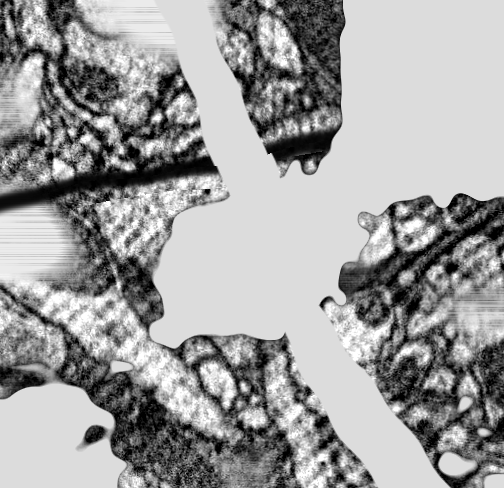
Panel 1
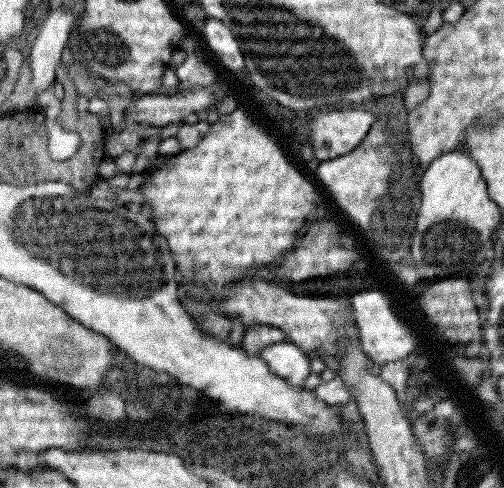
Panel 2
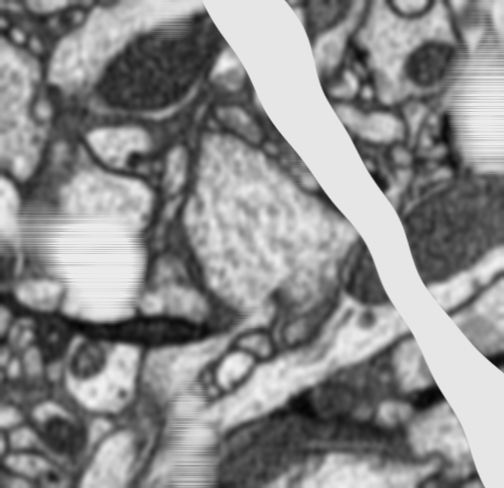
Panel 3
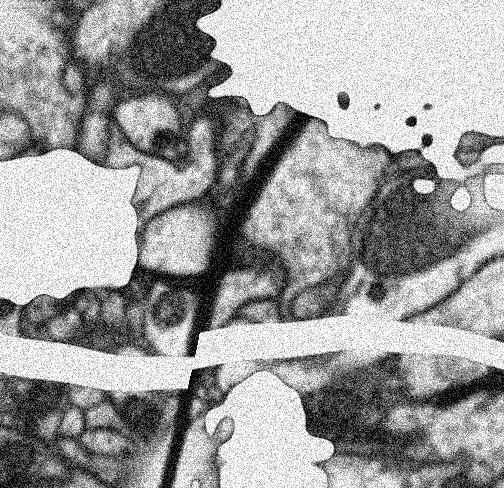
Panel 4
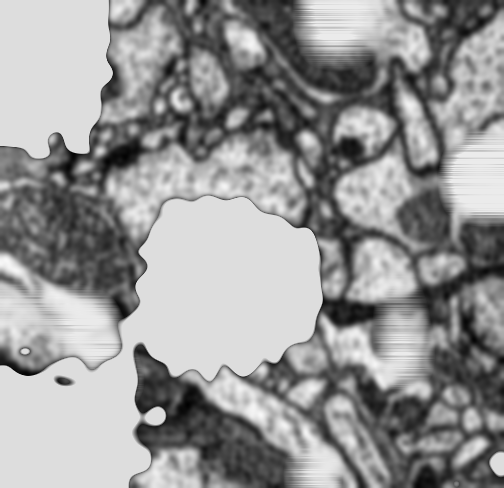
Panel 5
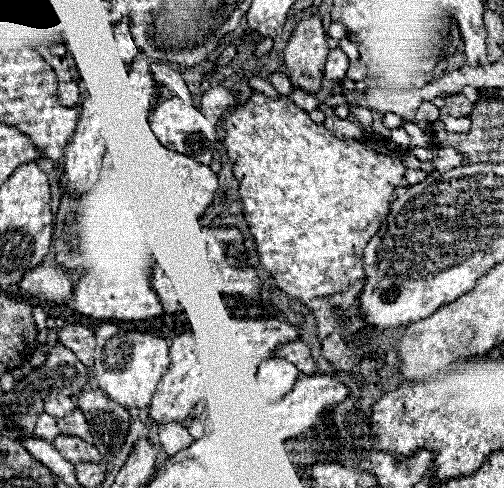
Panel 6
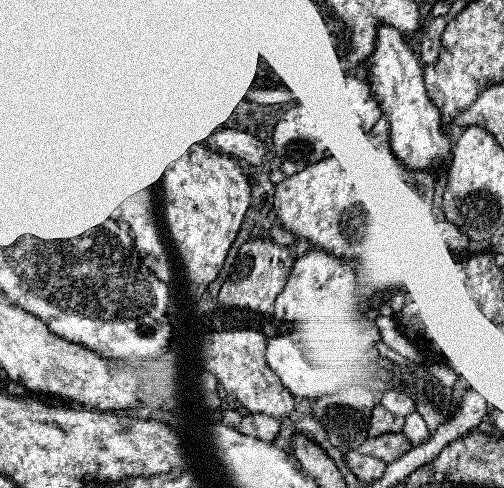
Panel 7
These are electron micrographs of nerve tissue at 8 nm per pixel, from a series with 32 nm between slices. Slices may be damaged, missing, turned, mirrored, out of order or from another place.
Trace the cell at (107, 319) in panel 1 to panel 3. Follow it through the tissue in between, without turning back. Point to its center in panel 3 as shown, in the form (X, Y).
(441, 249)

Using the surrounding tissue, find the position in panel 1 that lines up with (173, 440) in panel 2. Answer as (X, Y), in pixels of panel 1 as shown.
(127, 443)

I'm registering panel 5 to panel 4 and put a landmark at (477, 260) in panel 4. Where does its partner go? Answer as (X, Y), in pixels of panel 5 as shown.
(22, 282)

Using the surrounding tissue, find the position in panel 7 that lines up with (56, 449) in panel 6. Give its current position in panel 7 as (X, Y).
(408, 450)

